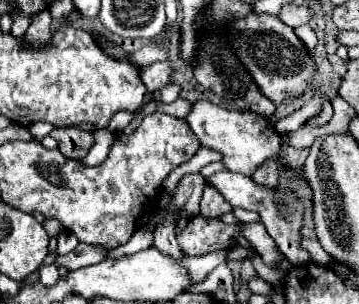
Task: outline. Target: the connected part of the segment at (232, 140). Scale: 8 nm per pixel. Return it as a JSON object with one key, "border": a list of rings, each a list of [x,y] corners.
{"border":[[[197,101],[193,103],[193,109],[187,117],[187,123],[191,125],[193,133],[199,137],[201,145],[207,145],[223,155],[225,169],[233,173],[243,173],[251,177],[259,167],[263,167],[267,161],[279,161],[281,175],[291,175],[295,169],[287,165],[283,153],[281,153],[281,135],[273,131],[269,121],[257,113],[251,111],[237,111],[237,109],[225,109],[221,105],[209,103],[209,101]]]}

